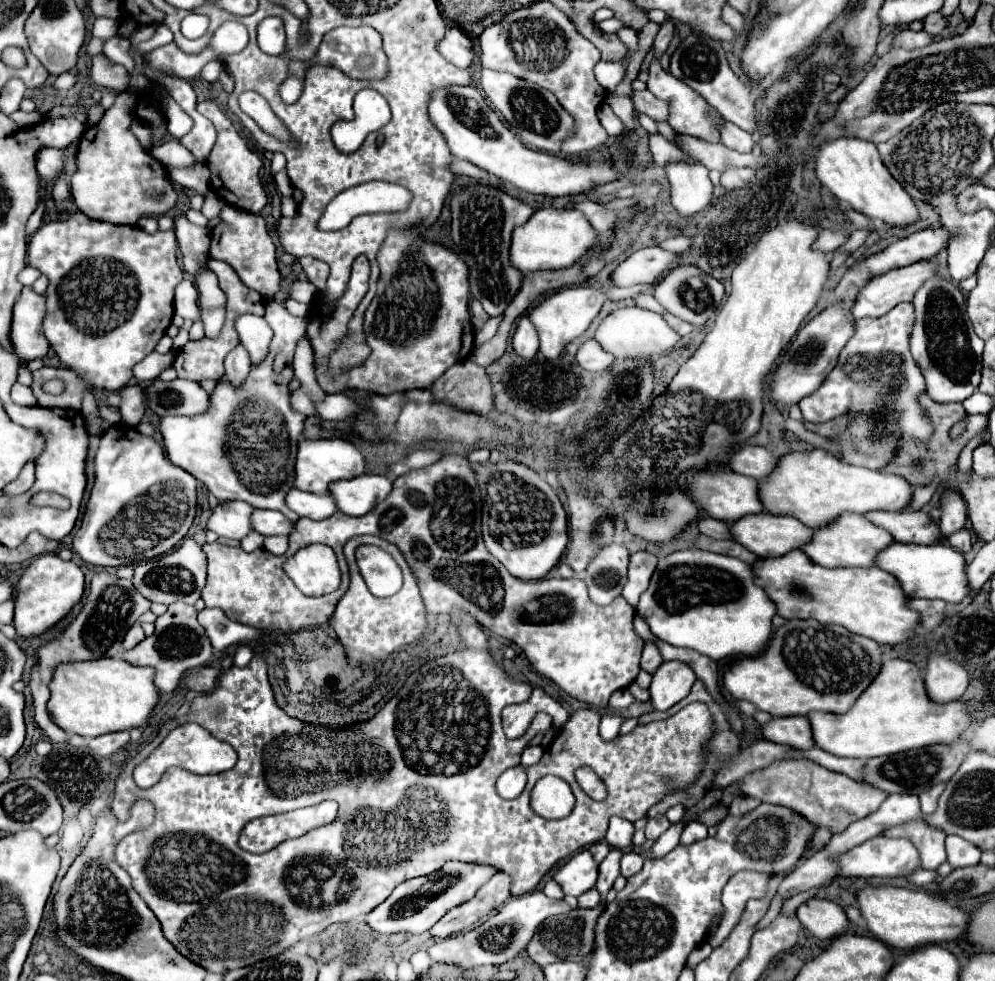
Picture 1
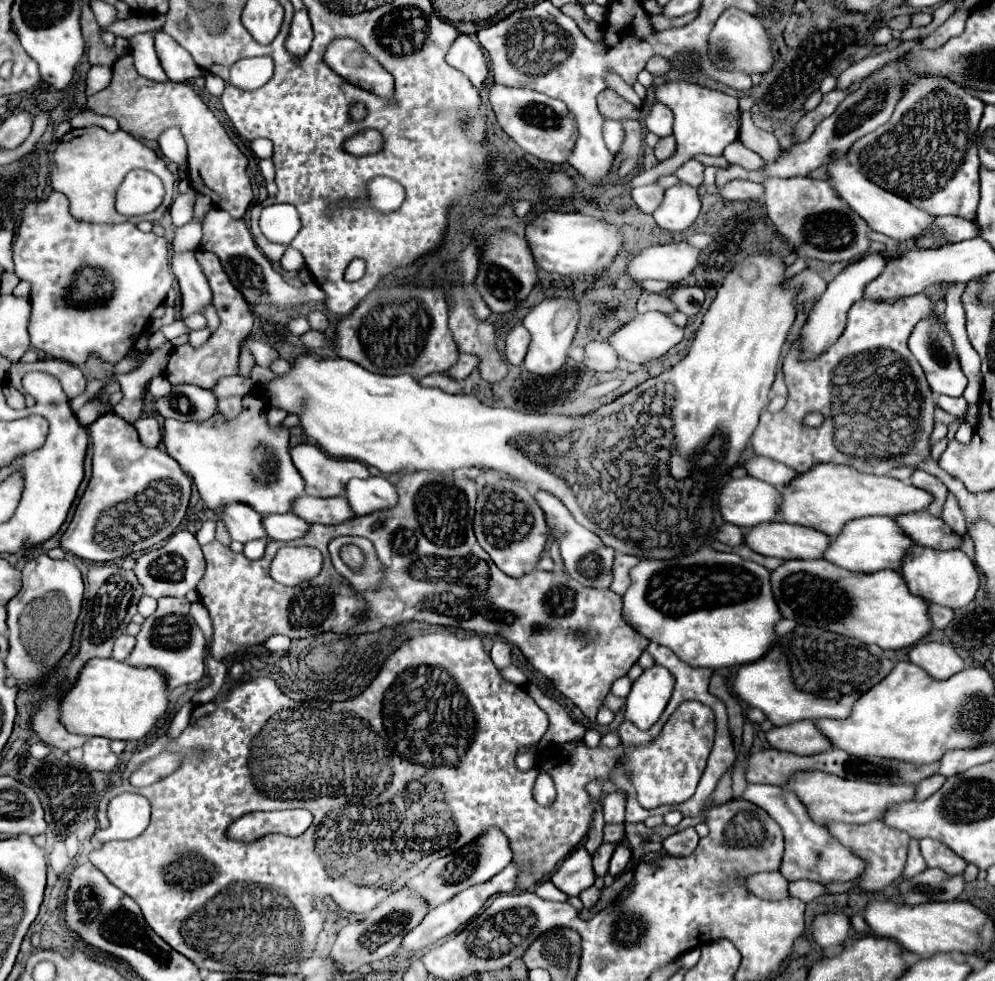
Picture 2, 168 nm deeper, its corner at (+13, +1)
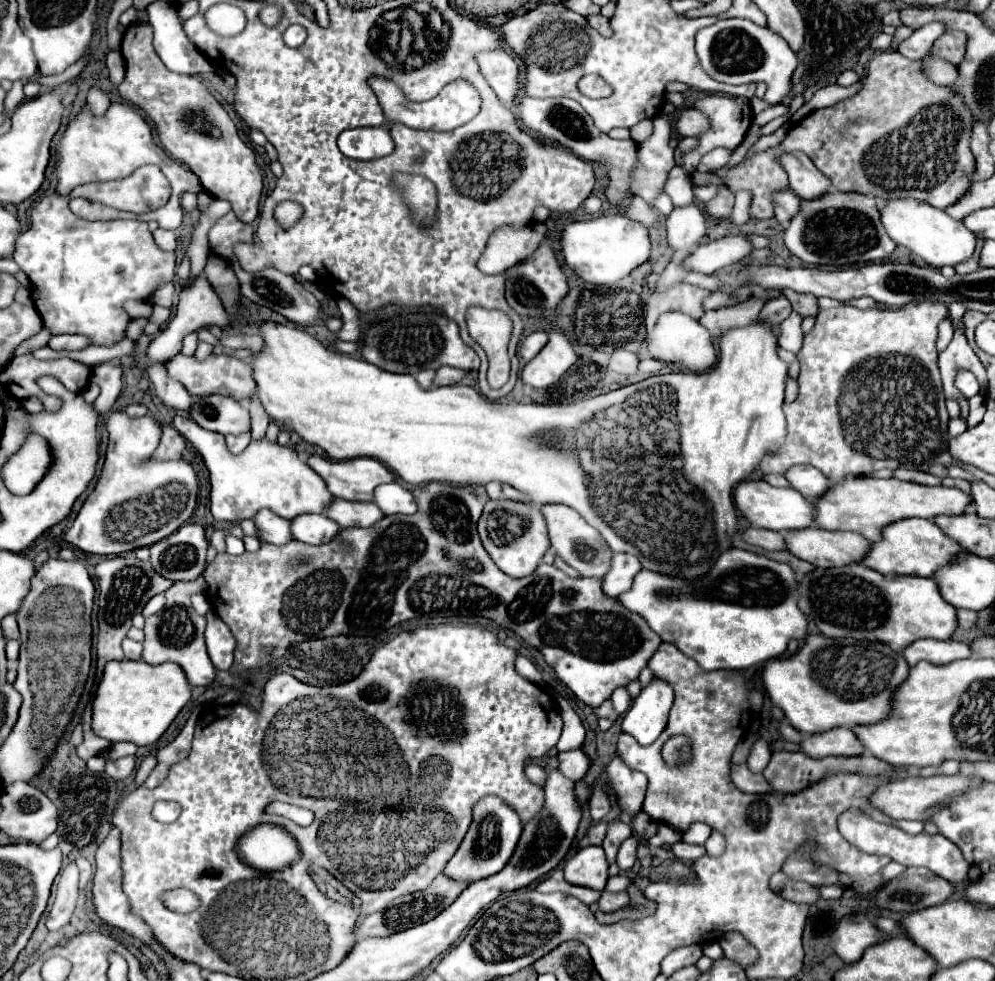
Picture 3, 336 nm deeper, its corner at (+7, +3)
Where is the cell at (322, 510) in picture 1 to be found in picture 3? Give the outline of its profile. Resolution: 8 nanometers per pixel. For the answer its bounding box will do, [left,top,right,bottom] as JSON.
[323,498,383,528]

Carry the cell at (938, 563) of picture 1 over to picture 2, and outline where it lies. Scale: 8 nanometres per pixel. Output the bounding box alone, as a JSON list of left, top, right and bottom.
[901,546,979,608]

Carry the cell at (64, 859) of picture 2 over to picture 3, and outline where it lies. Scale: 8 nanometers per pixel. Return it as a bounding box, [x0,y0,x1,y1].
[47,862,79,930]

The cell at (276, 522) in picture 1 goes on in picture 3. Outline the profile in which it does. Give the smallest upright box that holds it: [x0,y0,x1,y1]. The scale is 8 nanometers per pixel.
[291,514,339,544]

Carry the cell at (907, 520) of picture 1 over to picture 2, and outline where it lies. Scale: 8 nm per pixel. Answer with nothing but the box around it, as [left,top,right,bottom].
[895,512,963,550]

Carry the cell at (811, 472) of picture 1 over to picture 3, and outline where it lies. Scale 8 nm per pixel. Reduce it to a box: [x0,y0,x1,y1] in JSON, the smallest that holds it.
[813,476,971,542]

